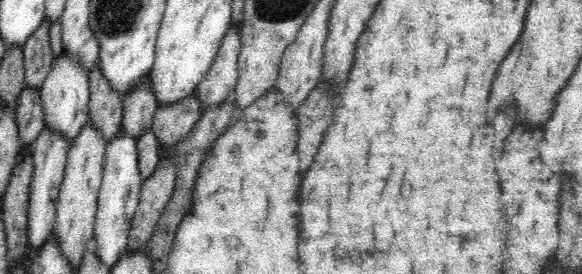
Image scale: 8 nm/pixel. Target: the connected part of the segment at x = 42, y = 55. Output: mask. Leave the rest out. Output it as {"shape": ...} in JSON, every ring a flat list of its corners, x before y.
{"shape":[[43,18,38,29,24,43,24,88,41,90,43,83,53,69,52,48,50,48,50,23]]}

